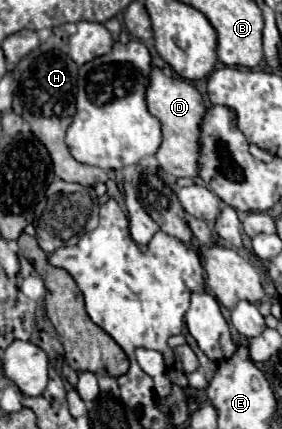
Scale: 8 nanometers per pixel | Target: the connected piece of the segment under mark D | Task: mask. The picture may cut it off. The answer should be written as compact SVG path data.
M153 68L149 74L149 90L147 90L147 106L149 112L159 118L163 128L163 142L157 152L157 160L161 168L173 176L187 176L197 178L199 176L199 158L201 158L201 118L205 116L207 108L203 104L201 94L193 88L191 82L169 78L159 68Z

